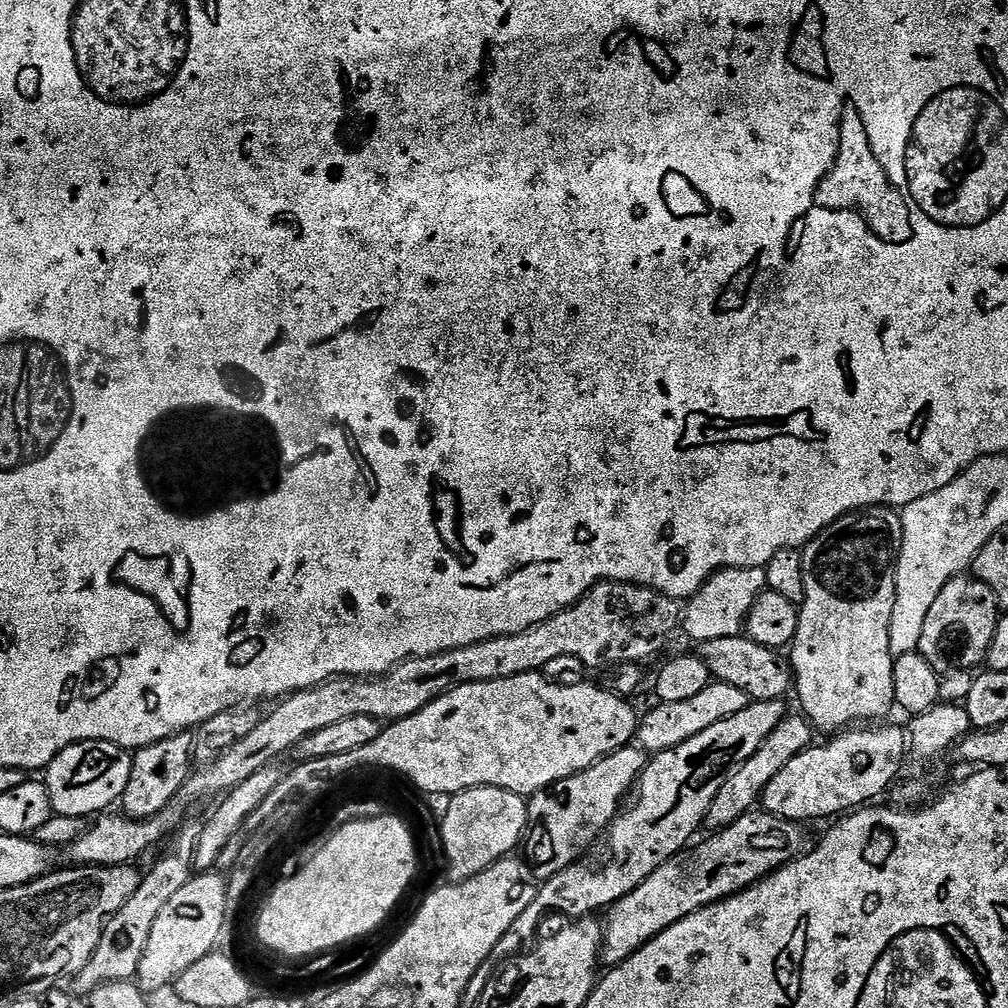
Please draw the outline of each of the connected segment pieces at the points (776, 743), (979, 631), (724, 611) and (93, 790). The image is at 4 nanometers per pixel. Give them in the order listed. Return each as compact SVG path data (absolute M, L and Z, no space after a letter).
M785 715L783 722L774 730L774 734L770 734L770 738L766 738L766 742L762 742L762 746L758 746L758 750L754 750L754 754L746 762L742 762L742 766L733 770L726 778L726 782L722 782L722 790L718 790L706 817L709 829L729 828L734 822L738 822L738 818L753 811L761 803L766 786L770 786L774 774L778 774L778 770L782 770L782 766L786 766L790 758L813 747L814 729L811 723L803 715L795 715Z
M961 574L946 582L946 586L942 586L942 594L934 598L934 606L930 606L926 614L926 622L922 625L922 638L918 638L916 651L937 674L972 672L984 664L986 654L990 650L990 638L994 638L997 619L998 605L995 594L975 576Z
M724 568L714 573L683 605L682 632L684 628L685 634L695 642L741 635L754 602L767 586L763 568Z
M83 740L64 748L50 761L42 776L42 782L50 794L53 813L85 818L107 813L111 809L108 807L116 804L126 790L132 760L133 753L129 749L101 740Z

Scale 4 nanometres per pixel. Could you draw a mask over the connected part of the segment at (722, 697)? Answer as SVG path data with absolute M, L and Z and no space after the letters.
M713 682L706 686L706 690L702 690L702 694L689 698L686 702L657 703L656 708L650 709L645 716L643 713L636 725L635 743L648 754L665 752L702 734L702 730L714 726L714 722L722 722L722 718L730 718L733 714L738 714L738 710L746 710L749 703L748 695L742 690L729 684Z

